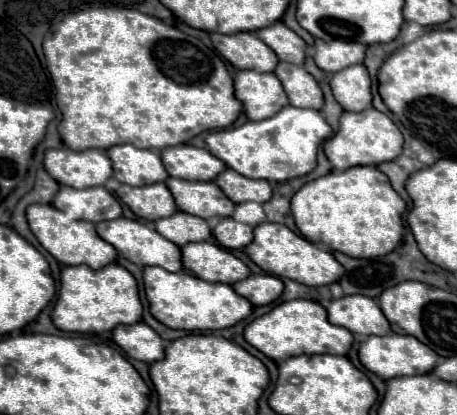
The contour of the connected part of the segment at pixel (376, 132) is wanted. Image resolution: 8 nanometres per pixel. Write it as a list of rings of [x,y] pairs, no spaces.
[[[366,108],[362,112],[344,112],[340,116],[340,130],[324,142],[324,154],[334,166],[334,170],[348,170],[352,166],[378,166],[390,162],[402,152],[402,134],[398,126],[376,108]]]

